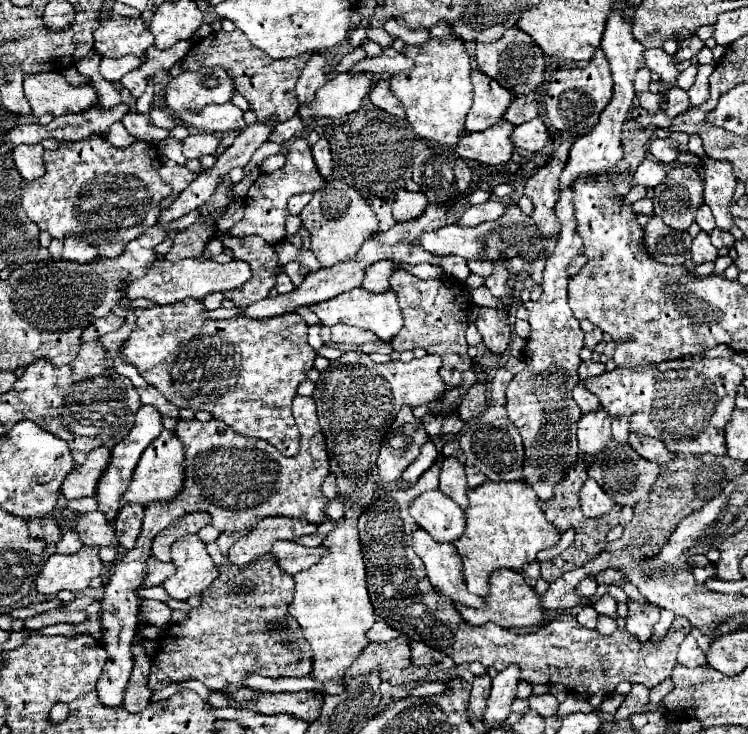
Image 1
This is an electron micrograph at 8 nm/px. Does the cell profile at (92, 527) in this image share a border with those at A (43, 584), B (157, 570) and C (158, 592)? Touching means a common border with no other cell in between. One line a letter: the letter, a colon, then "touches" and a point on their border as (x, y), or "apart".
A: touches (91, 546)
B: apart
C: apart

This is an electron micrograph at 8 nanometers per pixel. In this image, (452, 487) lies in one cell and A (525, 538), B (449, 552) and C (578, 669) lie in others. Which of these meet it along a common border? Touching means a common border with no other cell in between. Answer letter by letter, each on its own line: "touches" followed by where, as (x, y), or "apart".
A: touches (467, 499)
B: apart
C: touches (439, 472)

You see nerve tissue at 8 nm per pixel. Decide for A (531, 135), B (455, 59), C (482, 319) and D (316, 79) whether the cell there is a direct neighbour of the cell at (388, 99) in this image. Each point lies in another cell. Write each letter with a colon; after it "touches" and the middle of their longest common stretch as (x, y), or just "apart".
A: apart
B: touches (397, 99)
C: apart
D: apart

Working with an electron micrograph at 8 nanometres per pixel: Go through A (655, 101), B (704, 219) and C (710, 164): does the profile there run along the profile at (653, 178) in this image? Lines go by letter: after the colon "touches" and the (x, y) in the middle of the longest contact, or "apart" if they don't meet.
A: apart
B: apart
C: apart

